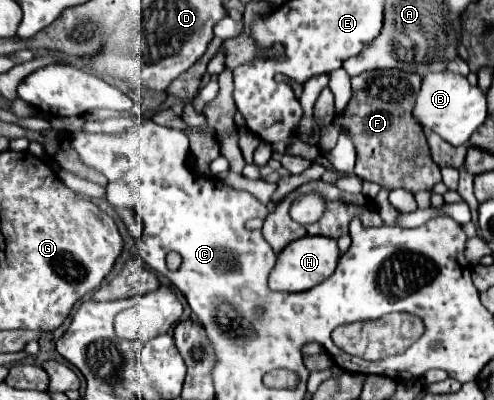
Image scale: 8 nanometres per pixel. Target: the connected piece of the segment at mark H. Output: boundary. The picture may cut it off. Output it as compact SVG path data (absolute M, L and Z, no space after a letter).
M301 237L293 243L289 243L279 255L277 263L269 275L269 287L273 291L287 291L287 293L299 293L307 291L321 281L325 281L337 267L339 261L339 247L337 241L331 237Z

